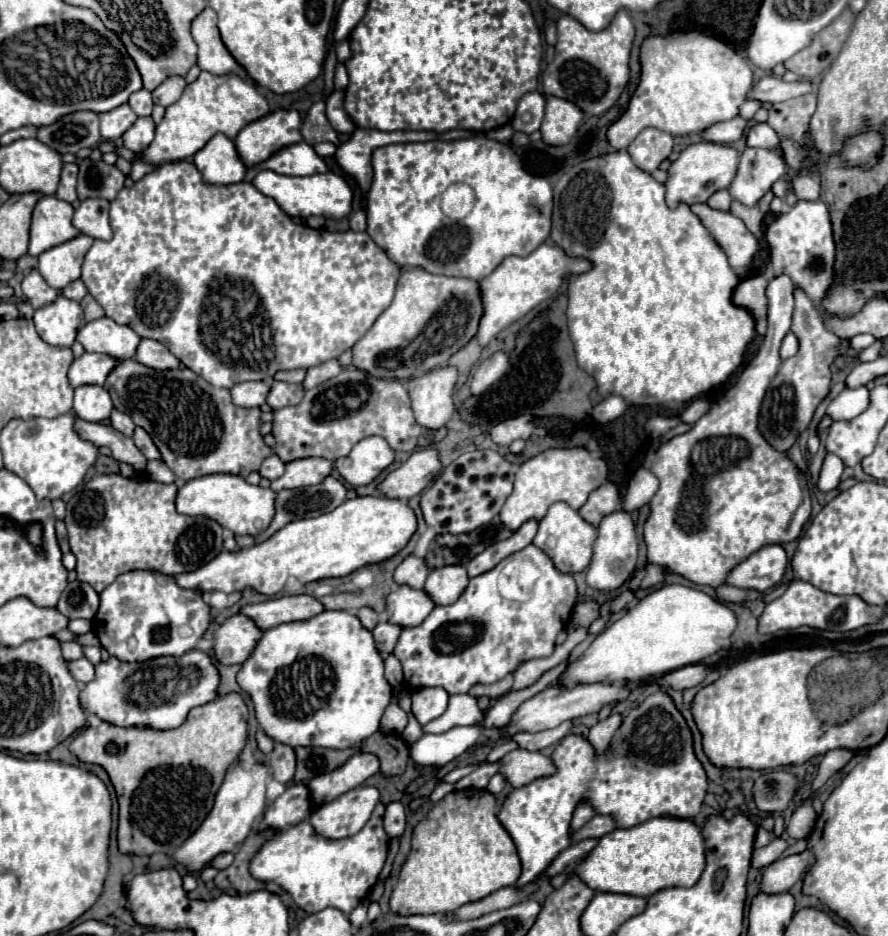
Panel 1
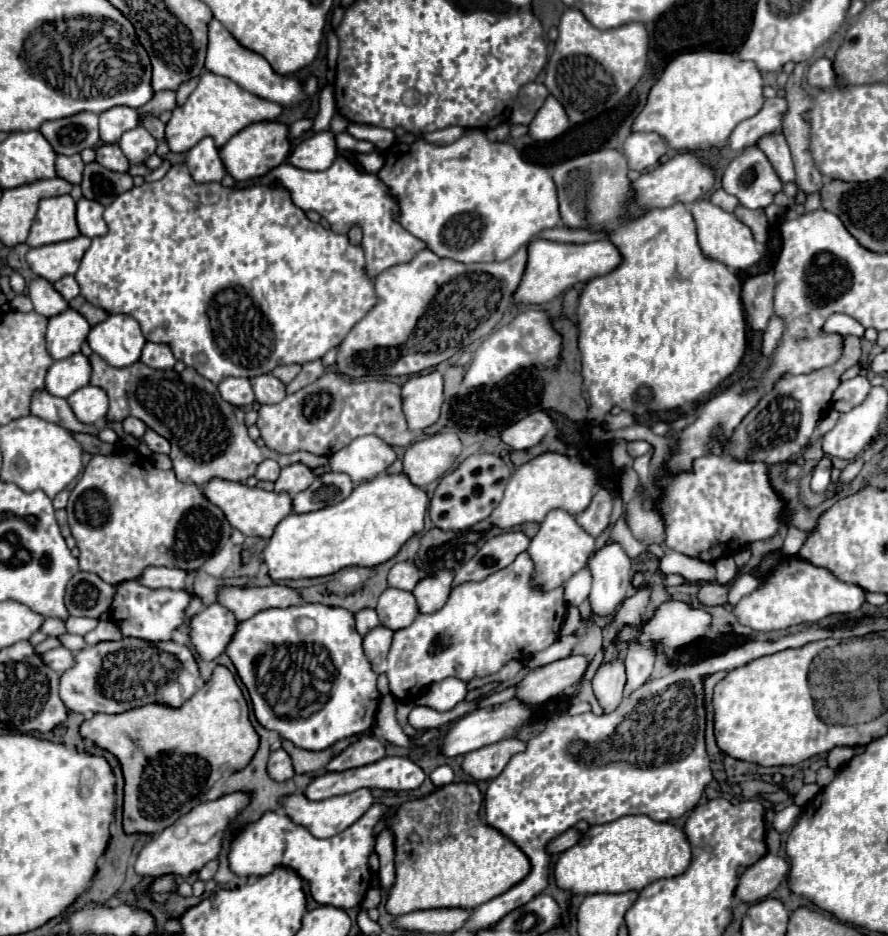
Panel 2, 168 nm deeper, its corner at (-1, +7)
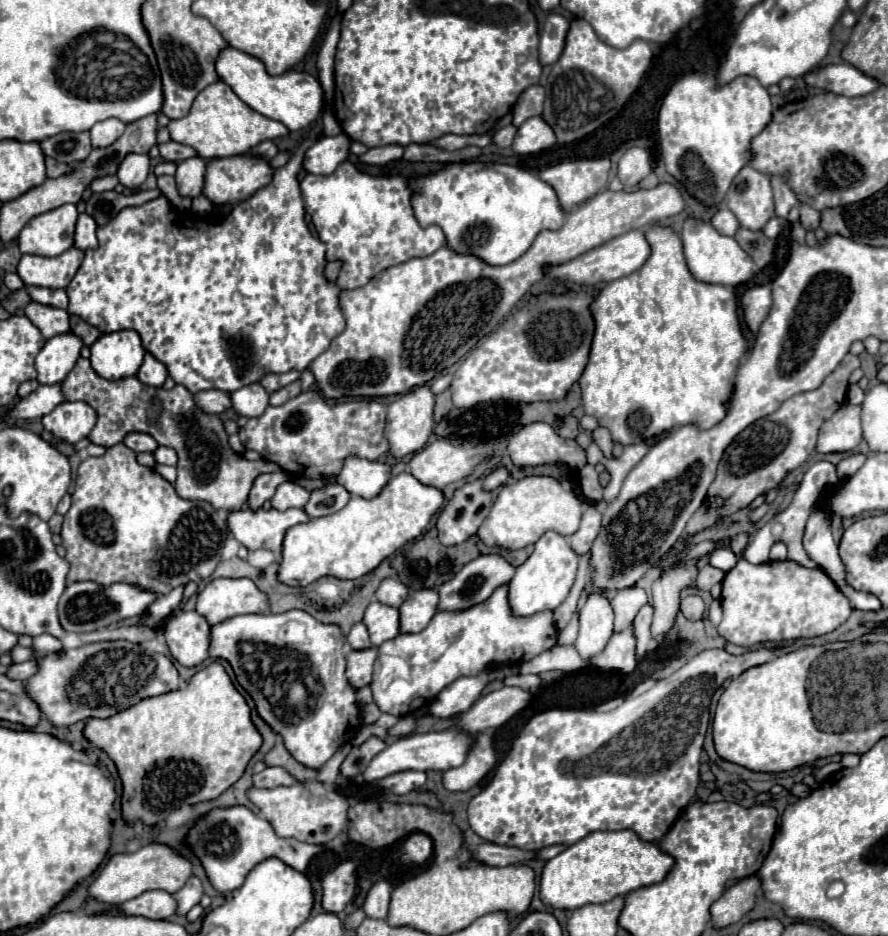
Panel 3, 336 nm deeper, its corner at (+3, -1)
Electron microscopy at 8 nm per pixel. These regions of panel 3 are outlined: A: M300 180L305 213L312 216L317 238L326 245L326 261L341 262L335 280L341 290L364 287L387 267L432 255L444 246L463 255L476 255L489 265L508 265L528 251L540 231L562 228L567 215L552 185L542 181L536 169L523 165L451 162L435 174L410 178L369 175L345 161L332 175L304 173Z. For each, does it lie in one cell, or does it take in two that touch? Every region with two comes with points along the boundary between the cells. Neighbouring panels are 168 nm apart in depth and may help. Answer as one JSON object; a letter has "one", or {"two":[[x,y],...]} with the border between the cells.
{"A":{"two":[[412,178],[411,206],[417,222],[424,227],[437,225],[443,232],[447,245]]}}

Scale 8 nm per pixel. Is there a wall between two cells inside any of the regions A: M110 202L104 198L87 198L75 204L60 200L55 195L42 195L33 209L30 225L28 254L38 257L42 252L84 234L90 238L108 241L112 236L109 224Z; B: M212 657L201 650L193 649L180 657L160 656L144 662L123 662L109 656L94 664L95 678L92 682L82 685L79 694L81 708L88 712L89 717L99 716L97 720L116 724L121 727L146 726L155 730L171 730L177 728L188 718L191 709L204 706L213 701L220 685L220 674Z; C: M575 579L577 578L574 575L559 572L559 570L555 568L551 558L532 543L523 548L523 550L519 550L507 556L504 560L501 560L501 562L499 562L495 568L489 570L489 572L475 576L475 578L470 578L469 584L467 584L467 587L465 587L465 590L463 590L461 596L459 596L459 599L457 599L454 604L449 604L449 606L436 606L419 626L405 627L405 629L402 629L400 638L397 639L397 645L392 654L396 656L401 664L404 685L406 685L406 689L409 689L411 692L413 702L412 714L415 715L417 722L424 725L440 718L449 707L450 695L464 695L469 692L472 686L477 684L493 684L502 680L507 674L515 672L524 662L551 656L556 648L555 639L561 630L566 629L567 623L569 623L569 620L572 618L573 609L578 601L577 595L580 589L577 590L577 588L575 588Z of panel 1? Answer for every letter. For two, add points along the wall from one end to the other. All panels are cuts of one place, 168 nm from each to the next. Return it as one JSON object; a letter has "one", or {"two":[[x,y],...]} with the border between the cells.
{"A":{"two":[[75,206],[71,222],[80,233]]},"B":"one","C":{"two":[[411,692],[419,687],[440,686],[449,695]]}}

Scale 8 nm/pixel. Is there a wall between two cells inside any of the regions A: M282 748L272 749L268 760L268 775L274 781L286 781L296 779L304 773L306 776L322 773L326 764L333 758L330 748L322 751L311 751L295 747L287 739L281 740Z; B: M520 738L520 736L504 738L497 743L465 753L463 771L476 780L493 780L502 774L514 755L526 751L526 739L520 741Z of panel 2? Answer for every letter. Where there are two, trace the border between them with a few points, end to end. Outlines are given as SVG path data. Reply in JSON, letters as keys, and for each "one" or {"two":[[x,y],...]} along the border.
{"A":{"two":[[282,747],[291,759],[292,768],[296,776]]},"B":"one"}

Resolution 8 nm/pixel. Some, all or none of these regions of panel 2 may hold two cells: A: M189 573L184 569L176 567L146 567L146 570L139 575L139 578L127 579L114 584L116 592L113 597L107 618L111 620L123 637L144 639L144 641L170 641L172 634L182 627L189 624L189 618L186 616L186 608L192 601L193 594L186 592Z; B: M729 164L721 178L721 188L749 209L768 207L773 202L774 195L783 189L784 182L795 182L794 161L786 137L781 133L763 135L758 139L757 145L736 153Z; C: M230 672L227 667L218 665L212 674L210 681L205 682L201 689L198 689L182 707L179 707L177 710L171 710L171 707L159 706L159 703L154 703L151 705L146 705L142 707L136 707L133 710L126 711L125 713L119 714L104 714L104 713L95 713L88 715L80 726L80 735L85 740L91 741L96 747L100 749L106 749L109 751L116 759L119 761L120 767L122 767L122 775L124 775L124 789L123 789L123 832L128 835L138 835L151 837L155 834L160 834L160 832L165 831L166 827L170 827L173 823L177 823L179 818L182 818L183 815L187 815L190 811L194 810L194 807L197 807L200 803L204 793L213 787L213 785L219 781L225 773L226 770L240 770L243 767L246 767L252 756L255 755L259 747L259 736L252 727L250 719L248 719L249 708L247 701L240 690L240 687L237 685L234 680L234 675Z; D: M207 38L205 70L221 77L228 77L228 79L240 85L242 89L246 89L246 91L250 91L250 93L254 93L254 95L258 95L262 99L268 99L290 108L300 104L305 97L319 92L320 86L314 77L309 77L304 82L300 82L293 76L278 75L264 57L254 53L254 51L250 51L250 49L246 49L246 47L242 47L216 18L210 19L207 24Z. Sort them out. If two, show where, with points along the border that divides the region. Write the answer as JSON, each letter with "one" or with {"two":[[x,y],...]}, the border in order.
{"A":{"two":[[137,580],[153,588],[166,587],[185,590]]},"B":{"two":[[756,146],[763,152],[773,166],[777,176],[783,182]]},"C":"one","D":"one"}

